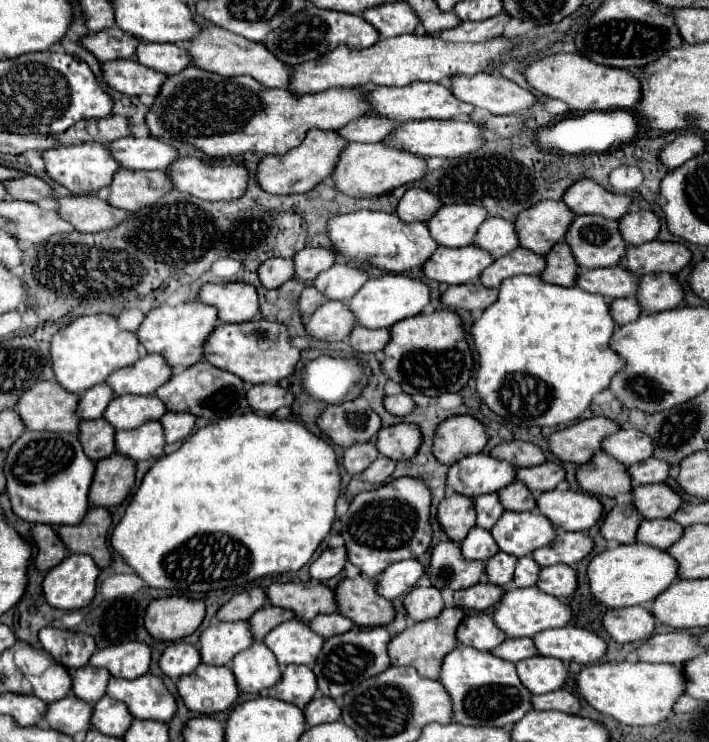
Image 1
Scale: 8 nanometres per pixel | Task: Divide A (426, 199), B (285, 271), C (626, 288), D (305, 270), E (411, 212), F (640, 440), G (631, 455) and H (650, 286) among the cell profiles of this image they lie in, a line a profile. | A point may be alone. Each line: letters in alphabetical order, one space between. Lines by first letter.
A E
B
C
D
F G
H

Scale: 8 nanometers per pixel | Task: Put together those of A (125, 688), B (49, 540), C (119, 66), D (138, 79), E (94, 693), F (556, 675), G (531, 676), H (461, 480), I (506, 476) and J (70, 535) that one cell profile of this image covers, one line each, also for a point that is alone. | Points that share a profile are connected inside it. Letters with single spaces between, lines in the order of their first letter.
A
B
C D
E
F G
H I
J

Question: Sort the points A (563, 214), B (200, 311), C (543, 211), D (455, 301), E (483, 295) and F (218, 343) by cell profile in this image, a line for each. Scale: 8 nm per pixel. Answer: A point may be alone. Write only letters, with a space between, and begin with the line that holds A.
A C
B
D E
F

